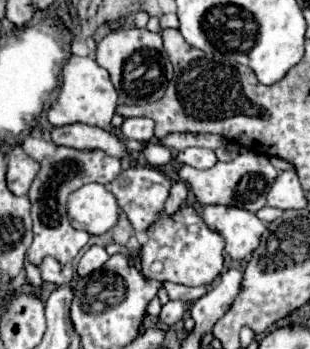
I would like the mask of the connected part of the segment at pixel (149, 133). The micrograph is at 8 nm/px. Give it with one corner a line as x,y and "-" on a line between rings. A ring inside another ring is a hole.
127,118
121,126
121,132
127,138
149,142
153,138
153,128
155,128
155,122
151,118

